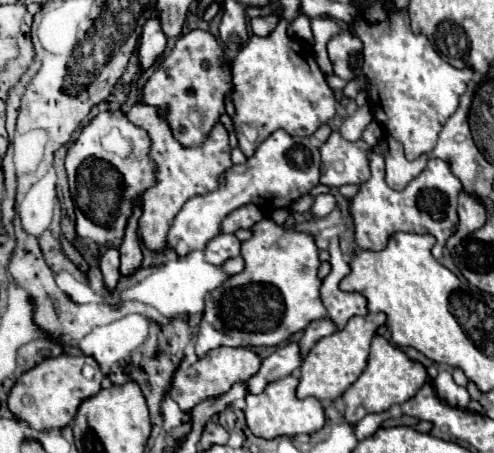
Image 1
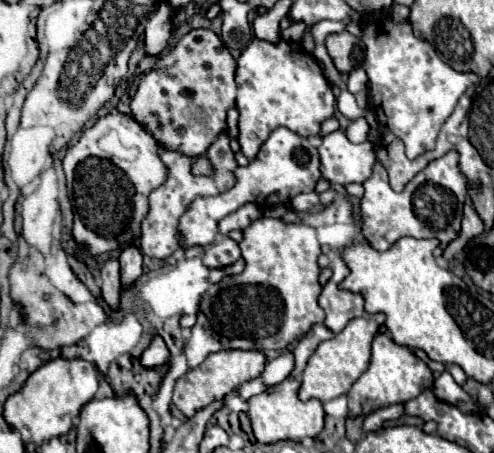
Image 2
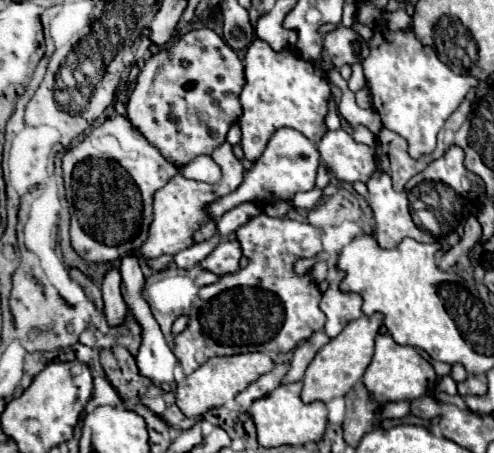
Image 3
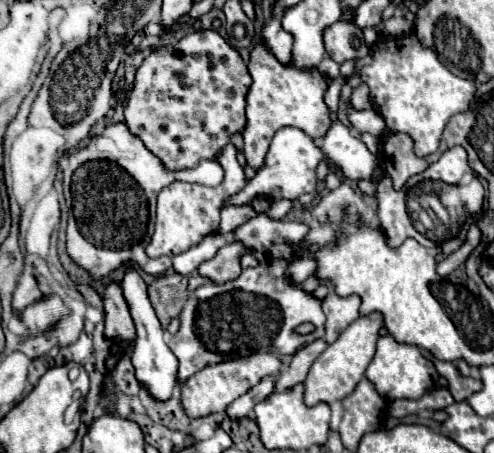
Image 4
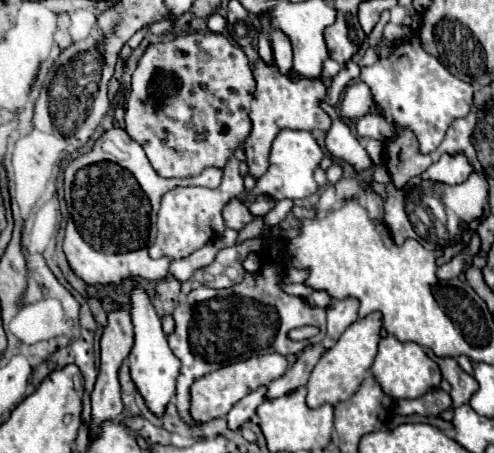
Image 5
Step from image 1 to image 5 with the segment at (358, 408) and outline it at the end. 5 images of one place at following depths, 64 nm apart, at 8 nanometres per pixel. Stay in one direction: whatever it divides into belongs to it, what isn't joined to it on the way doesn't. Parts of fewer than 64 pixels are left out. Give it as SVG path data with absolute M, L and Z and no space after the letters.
M386 336L380 340L378 356L374 358L374 364L370 370L378 378L382 390L388 396L392 396L394 400L420 398L428 390L438 388L438 384L442 382L442 374L440 374L438 364L422 350L422 346L418 346L414 342L400 342L396 336Z

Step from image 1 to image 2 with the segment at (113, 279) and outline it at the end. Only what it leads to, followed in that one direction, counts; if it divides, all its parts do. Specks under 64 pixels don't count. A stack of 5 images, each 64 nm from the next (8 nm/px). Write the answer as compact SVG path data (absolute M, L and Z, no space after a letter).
M110 258L104 264L100 276L102 276L102 298L104 298L104 302L112 310L118 310L118 306L120 306L120 266L118 266L118 260Z

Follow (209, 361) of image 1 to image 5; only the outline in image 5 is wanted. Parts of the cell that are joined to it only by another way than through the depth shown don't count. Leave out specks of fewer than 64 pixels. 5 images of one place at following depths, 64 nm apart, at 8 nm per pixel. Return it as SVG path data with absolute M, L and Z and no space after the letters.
M272 352L272 354L264 354L264 356L252 356L244 362L232 364L228 368L220 368L220 372L210 372L208 376L202 376L200 380L196 380L192 384L192 408L190 408L192 418L198 422L224 418L240 398L244 398L248 392L256 390L258 386L270 384L272 380L284 376L286 368L288 368L286 356Z

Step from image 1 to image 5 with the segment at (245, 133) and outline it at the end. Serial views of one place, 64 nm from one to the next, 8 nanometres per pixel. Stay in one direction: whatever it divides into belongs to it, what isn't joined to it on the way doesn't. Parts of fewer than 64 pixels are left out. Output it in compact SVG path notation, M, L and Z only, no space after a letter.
M262 60L254 66L254 78L256 78L256 96L252 102L252 134L246 140L246 162L250 168L250 174L254 180L262 178L270 166L268 154L272 148L272 142L280 130L328 130L330 128L330 116L318 106L320 100L326 98L326 88L322 80L308 80L298 78L292 80L290 76L280 74L276 68L268 68Z

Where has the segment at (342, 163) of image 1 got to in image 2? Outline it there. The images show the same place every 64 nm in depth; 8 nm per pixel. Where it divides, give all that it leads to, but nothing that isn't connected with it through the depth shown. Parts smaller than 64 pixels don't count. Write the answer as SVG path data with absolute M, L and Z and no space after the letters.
M340 130L326 134L318 152L322 176L332 184L362 184L372 174L376 162L374 146L370 142L352 144Z

